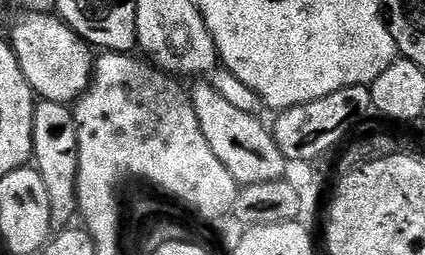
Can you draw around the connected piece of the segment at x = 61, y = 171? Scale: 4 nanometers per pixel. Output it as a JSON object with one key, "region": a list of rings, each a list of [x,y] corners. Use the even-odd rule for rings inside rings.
{"region":[[[39,100],[32,115],[32,158],[33,168],[38,170],[40,179],[44,179],[44,188],[48,191],[50,223],[55,230],[61,231],[75,220],[78,211],[76,193],[76,175],[78,174],[78,140],[76,139],[76,121],[73,108],[69,104],[61,105],[55,101]]]}

